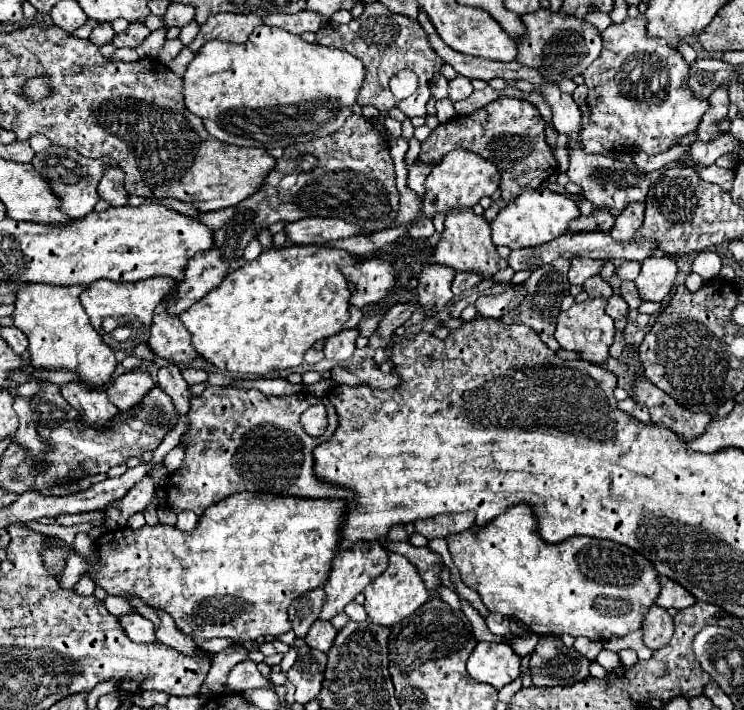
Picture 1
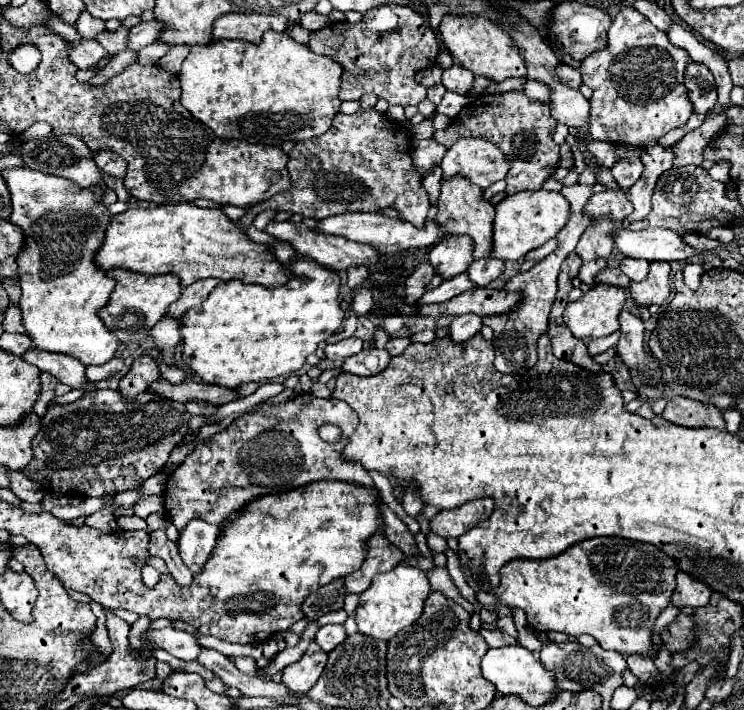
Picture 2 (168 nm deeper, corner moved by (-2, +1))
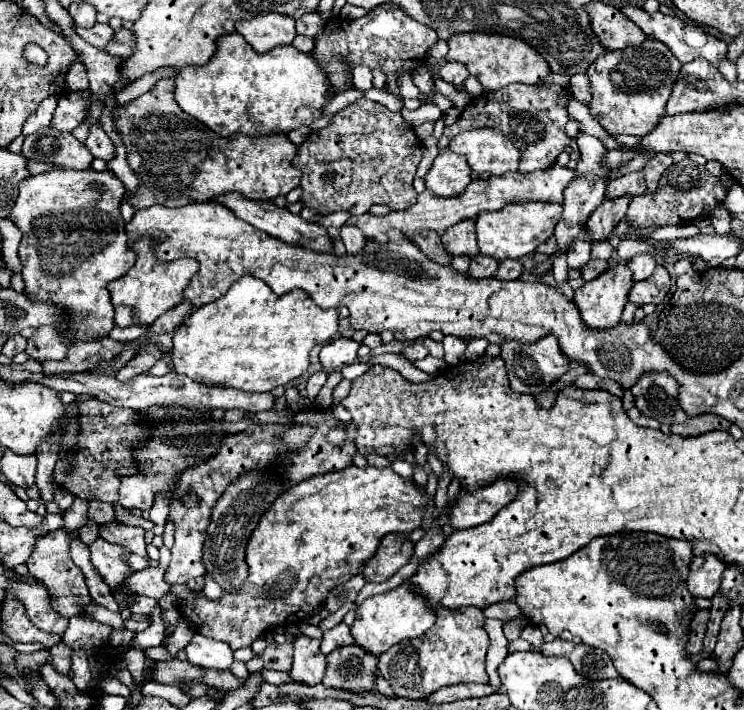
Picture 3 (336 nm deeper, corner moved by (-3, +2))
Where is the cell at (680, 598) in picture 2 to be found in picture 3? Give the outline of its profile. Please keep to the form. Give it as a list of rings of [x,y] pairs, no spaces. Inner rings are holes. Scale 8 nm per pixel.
[[[703,553],[699,557],[693,557],[691,573],[689,573],[689,591],[695,597],[713,597],[719,591],[723,571],[727,569],[727,563],[715,557],[713,553]]]

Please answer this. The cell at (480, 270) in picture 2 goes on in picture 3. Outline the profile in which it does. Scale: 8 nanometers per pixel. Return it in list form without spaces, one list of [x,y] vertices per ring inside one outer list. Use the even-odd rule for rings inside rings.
[[[501,261],[501,269],[497,269],[499,279],[519,279],[523,275],[521,261]]]

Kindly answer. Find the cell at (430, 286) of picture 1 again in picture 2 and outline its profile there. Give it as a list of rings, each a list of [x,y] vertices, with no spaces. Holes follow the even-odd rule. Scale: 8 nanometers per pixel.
[[[444,238],[430,250],[428,256],[434,272],[444,280],[462,274],[474,260],[472,242],[468,242],[468,238]]]

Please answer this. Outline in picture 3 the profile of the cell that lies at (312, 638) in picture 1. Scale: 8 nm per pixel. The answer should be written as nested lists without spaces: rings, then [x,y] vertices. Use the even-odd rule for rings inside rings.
[[[339,623],[335,625],[333,629],[325,631],[323,633],[323,639],[321,639],[321,651],[327,655],[331,653],[335,647],[343,647],[343,645],[351,645],[353,643],[353,637],[349,633],[349,627],[345,623]]]

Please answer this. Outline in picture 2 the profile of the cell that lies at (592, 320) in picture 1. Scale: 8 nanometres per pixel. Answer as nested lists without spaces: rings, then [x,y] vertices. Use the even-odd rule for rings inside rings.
[[[598,284],[594,288],[590,288],[590,292],[582,294],[580,300],[570,302],[564,310],[564,324],[568,326],[568,330],[572,332],[572,336],[576,336],[578,340],[594,340],[594,338],[604,338],[610,336],[618,330],[618,314],[624,308],[624,300],[626,300],[626,292],[624,288],[618,286],[610,286],[610,284]]]

